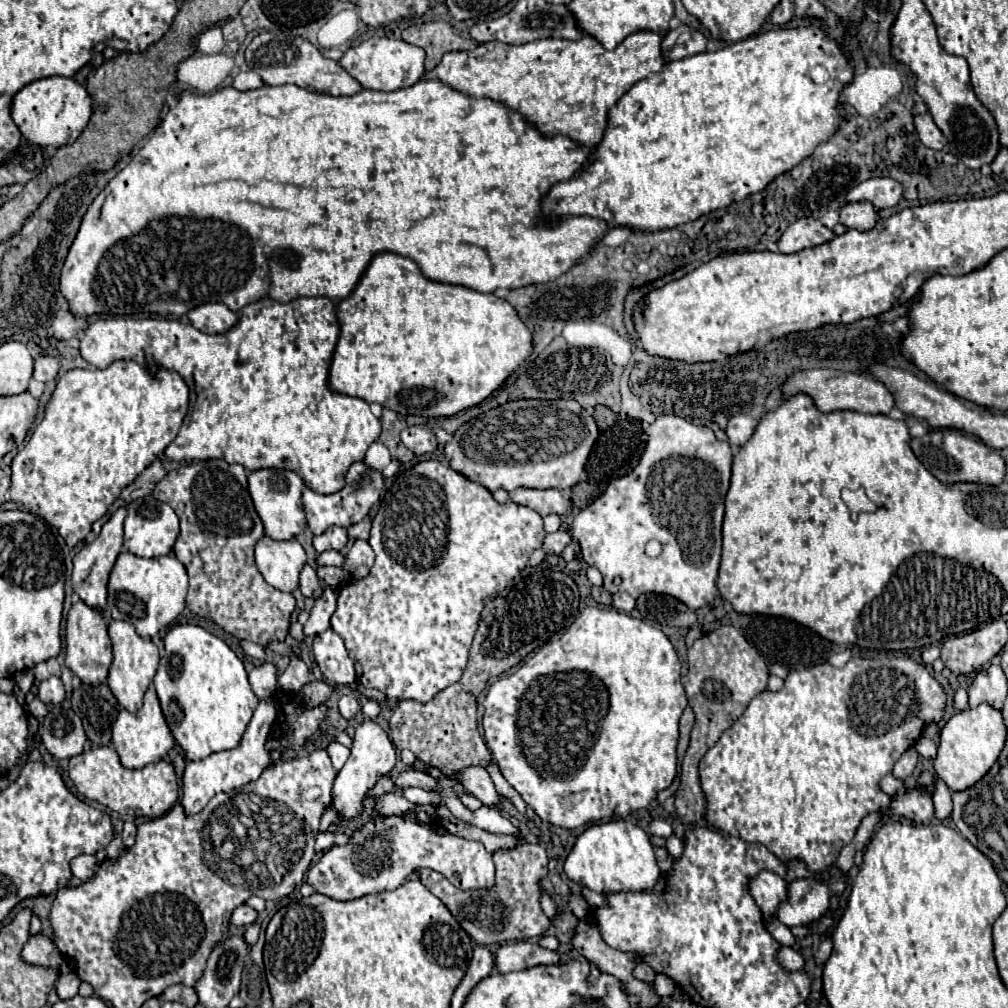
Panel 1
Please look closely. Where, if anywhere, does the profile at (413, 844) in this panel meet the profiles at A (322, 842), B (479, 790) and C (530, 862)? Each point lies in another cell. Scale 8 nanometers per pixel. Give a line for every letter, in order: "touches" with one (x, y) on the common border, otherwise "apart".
A: touches (324, 851)
B: apart
C: touches (460, 888)

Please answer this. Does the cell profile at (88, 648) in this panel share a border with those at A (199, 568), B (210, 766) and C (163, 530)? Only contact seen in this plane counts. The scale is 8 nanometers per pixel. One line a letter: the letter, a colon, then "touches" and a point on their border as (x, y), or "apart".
A: apart
B: apart
C: apart

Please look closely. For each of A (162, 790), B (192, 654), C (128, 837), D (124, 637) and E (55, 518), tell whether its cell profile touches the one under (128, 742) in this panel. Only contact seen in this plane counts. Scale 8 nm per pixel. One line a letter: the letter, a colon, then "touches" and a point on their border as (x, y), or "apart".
A: touches (133, 768)
B: touches (163, 713)
C: apart
D: touches (141, 705)
E: apart

